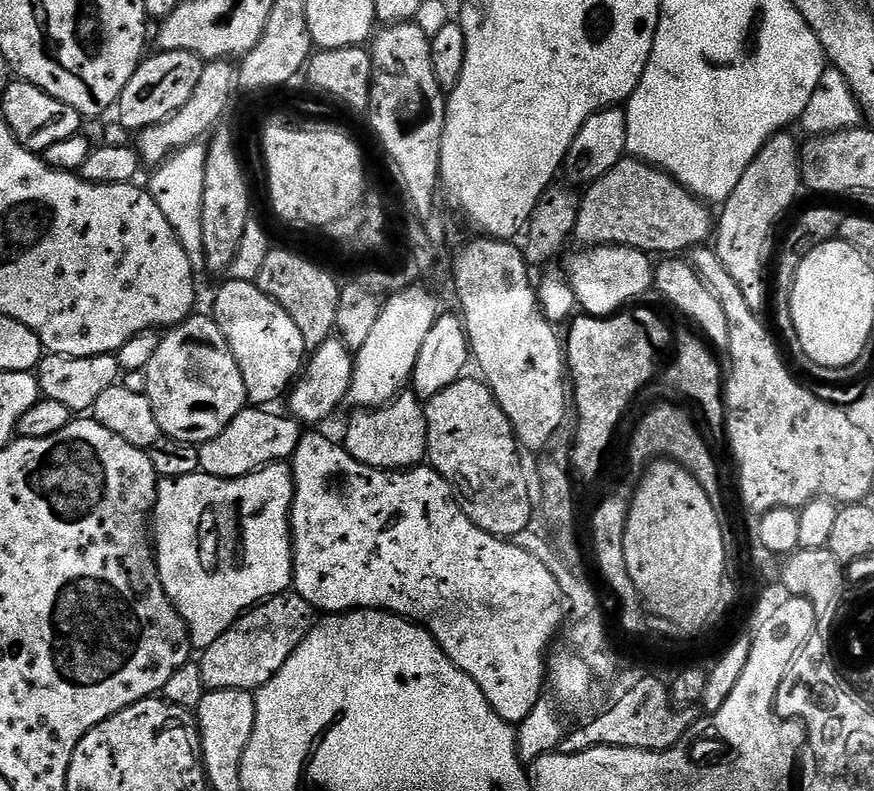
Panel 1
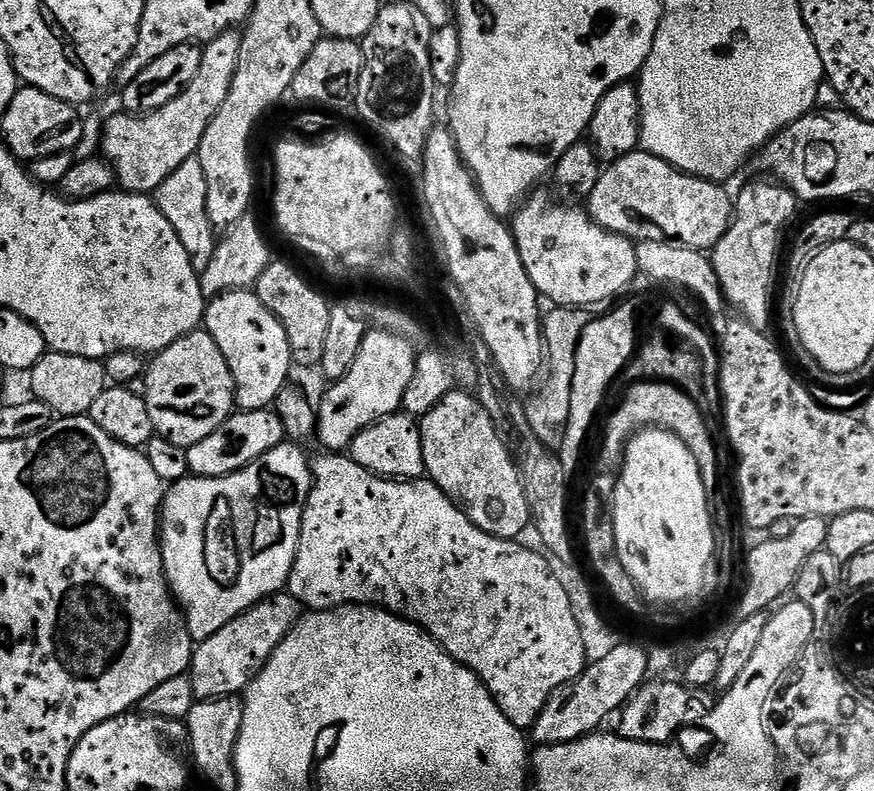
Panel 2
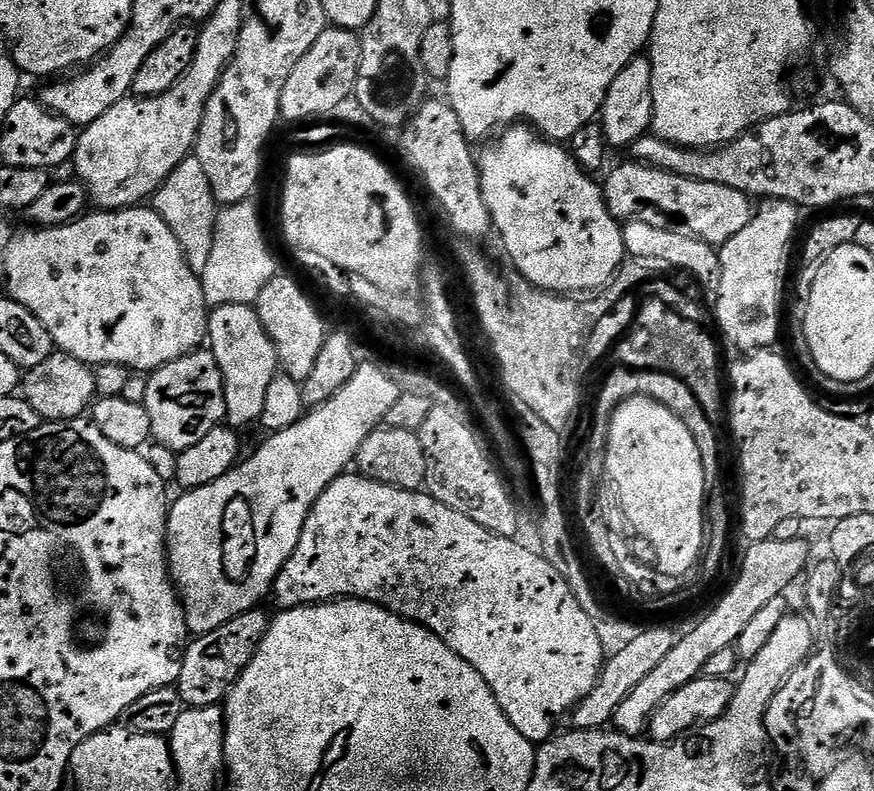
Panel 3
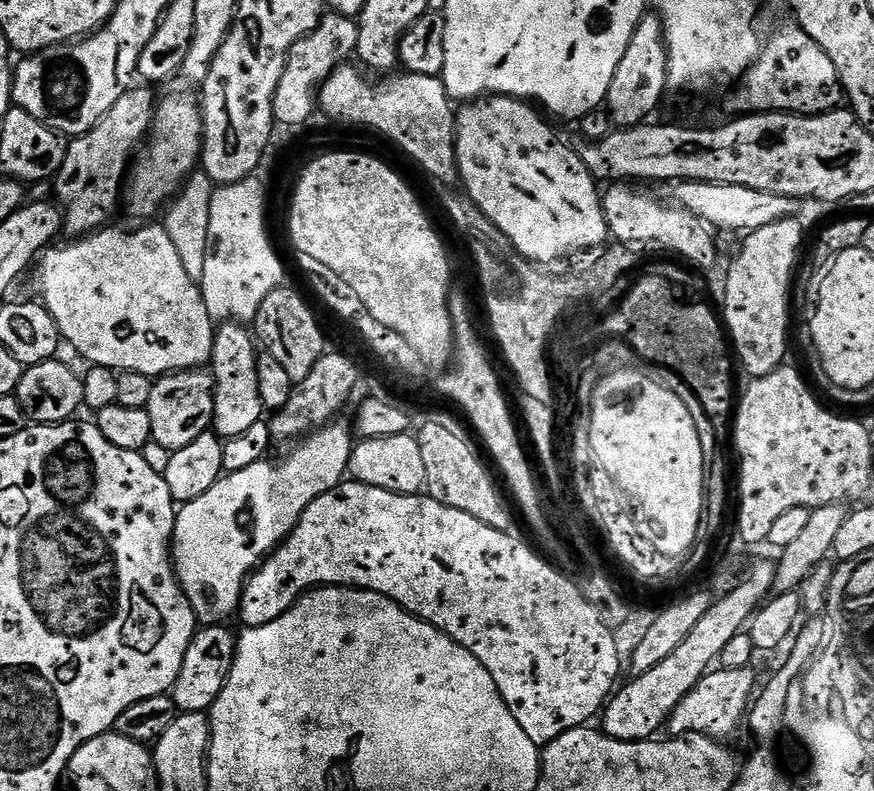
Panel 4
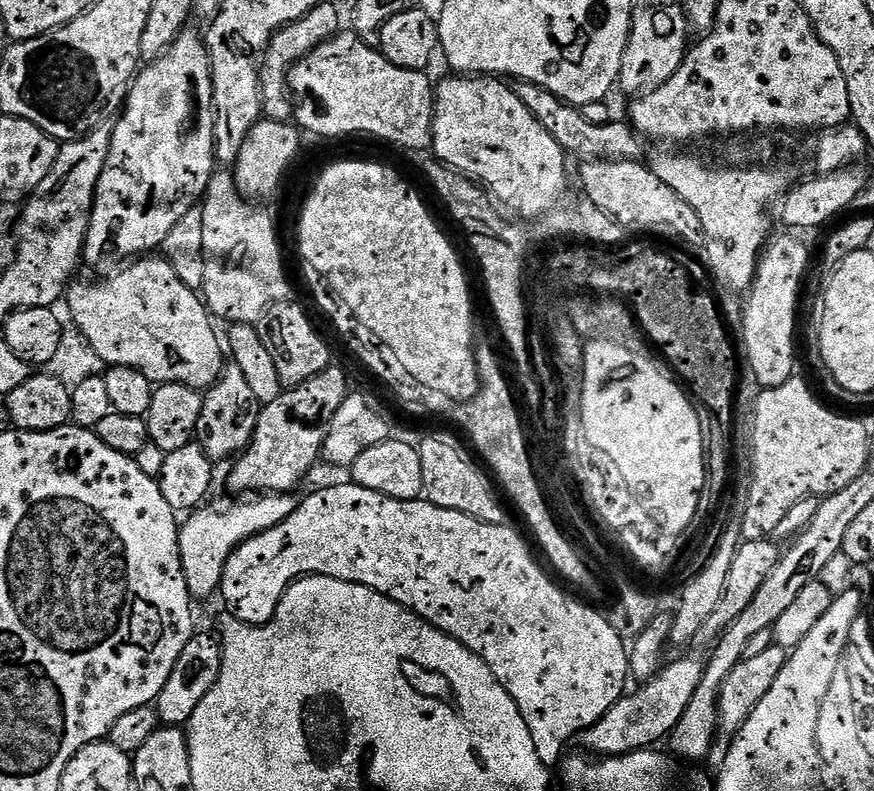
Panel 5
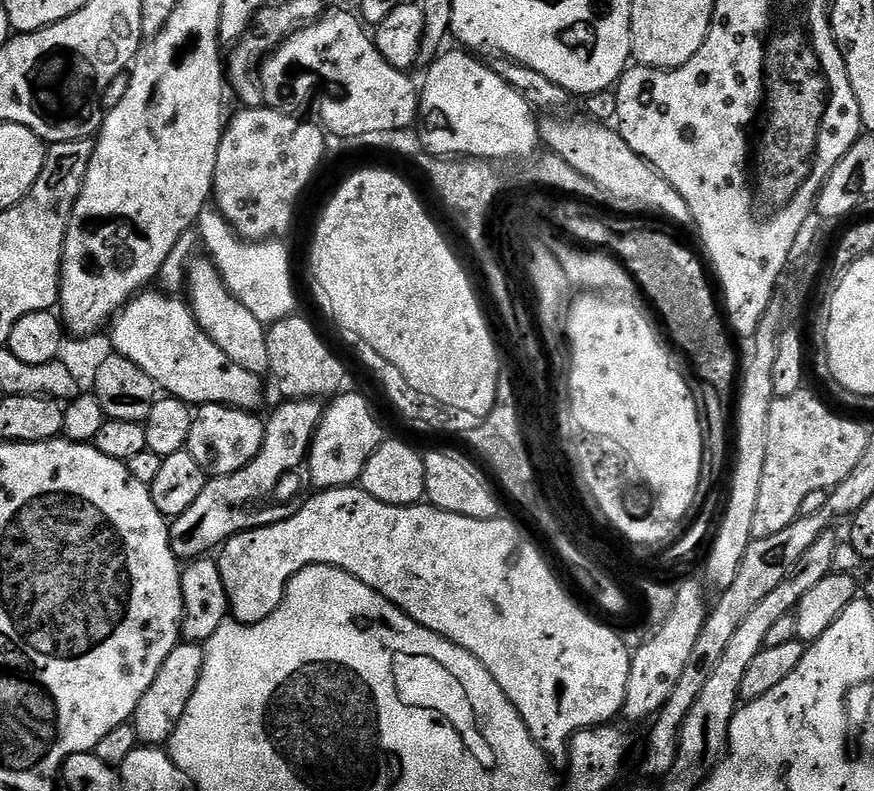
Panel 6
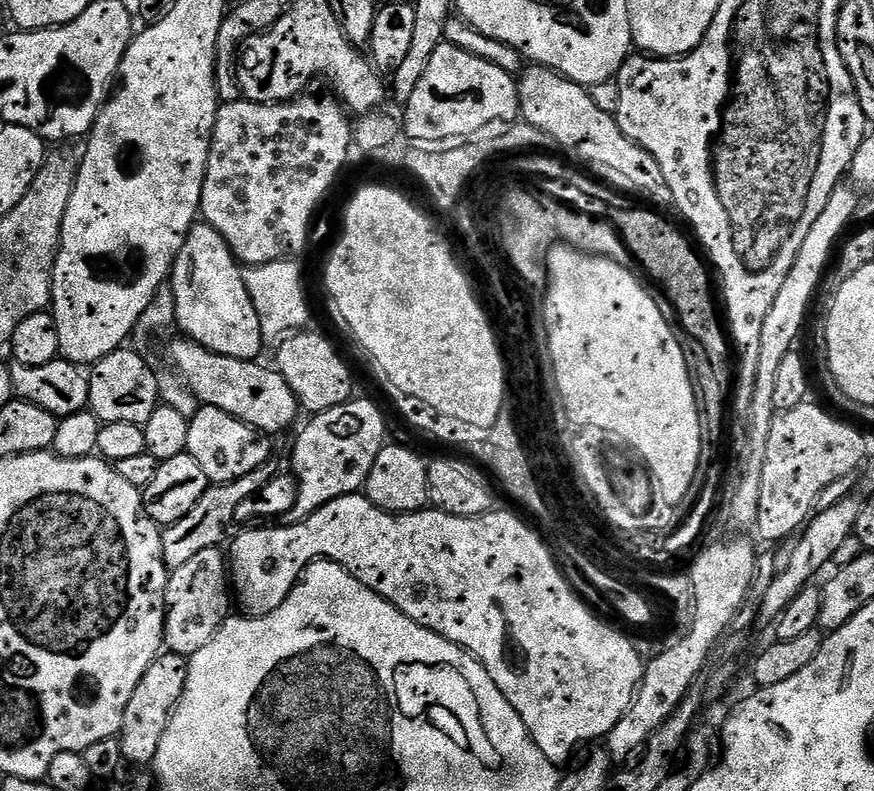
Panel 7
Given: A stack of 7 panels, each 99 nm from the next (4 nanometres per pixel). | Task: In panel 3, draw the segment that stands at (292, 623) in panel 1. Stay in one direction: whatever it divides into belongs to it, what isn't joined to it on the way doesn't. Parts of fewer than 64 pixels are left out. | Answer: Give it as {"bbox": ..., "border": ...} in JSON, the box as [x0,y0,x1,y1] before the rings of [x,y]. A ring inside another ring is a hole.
{"bbox":[178,606,270,708],"border":[[[257,606],[238,614],[238,618],[230,618],[218,630],[210,630],[206,634],[196,636],[184,652],[182,674],[178,687],[185,705],[189,708],[205,708],[220,704],[236,683],[236,679],[246,670],[246,666],[254,658],[256,647],[266,634],[270,623],[269,613],[263,612],[263,607]]]}

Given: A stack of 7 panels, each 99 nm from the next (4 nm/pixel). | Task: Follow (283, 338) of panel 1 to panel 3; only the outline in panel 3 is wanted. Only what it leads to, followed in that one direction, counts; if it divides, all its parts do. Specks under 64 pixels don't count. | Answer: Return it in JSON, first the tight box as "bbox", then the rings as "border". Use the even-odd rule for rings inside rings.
{"bbox":[207,304,280,430],"border":[[[227,304],[212,308],[208,313],[207,347],[214,354],[214,362],[218,362],[218,370],[222,370],[227,423],[237,430],[244,430],[247,424],[255,425],[262,414],[262,406],[266,406],[266,390],[270,382],[278,374],[280,359],[276,353],[270,334],[266,334],[266,326],[262,326],[262,318],[258,318],[255,307],[250,304]]]}

